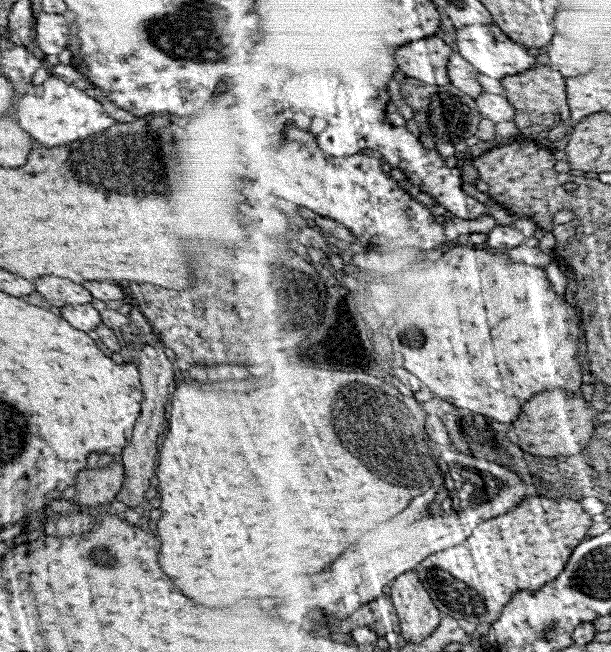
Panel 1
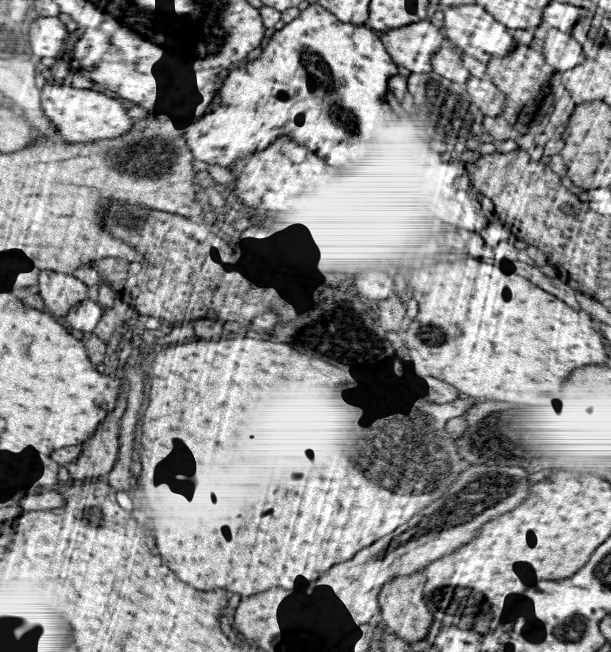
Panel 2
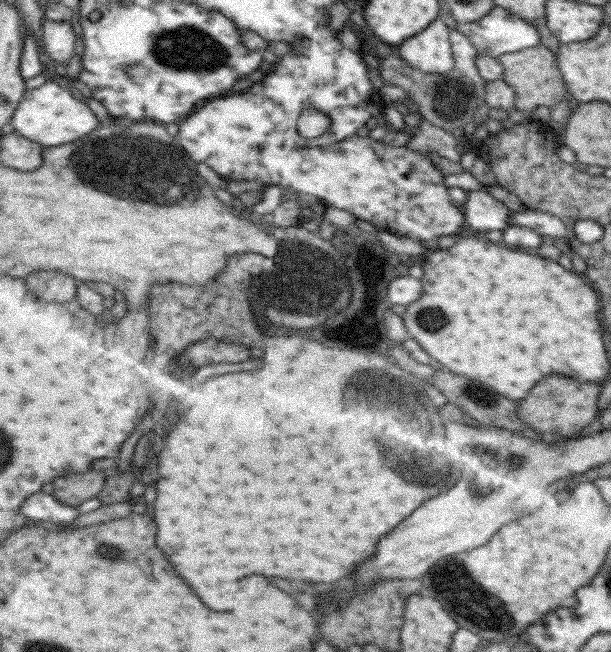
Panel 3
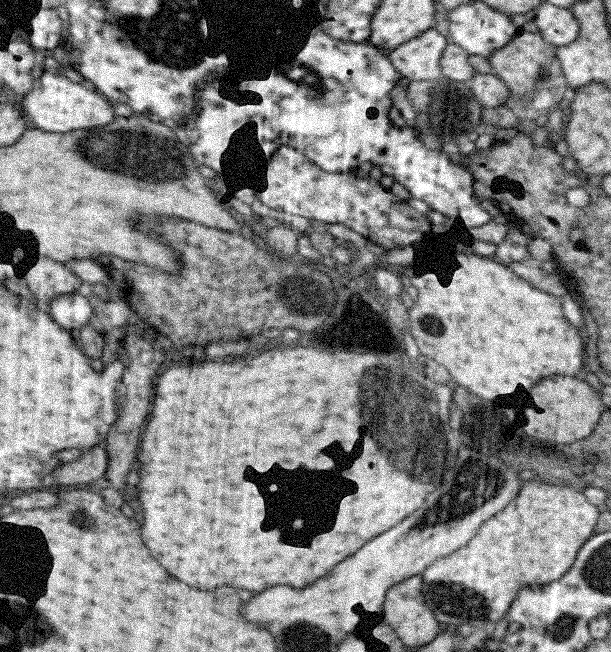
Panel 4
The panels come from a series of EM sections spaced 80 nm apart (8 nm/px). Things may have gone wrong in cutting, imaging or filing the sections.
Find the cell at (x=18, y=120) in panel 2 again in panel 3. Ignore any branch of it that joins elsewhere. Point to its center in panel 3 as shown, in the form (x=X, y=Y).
(x=20, y=154)

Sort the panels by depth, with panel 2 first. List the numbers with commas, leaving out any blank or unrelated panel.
2, 4, 1, 3

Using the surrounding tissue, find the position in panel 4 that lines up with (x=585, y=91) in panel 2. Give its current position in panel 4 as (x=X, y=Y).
(x=577, y=65)

